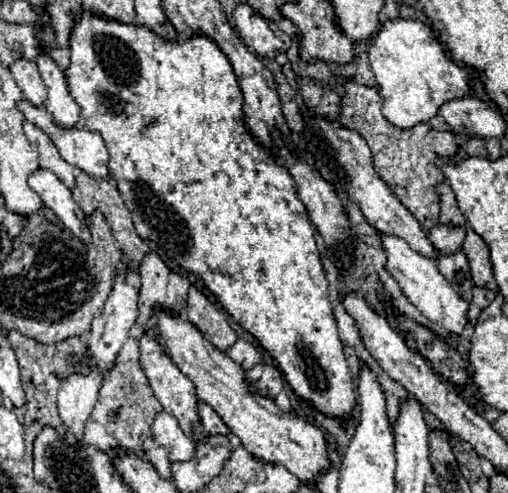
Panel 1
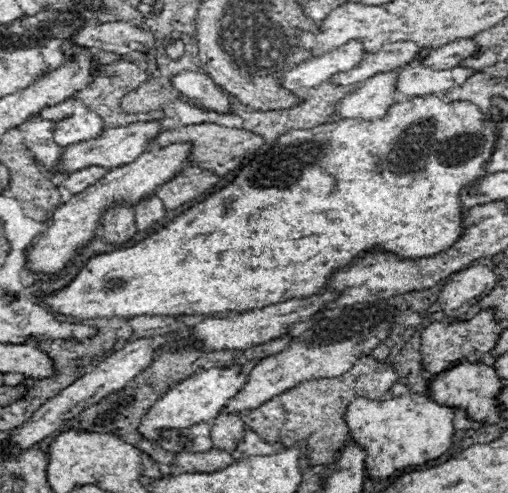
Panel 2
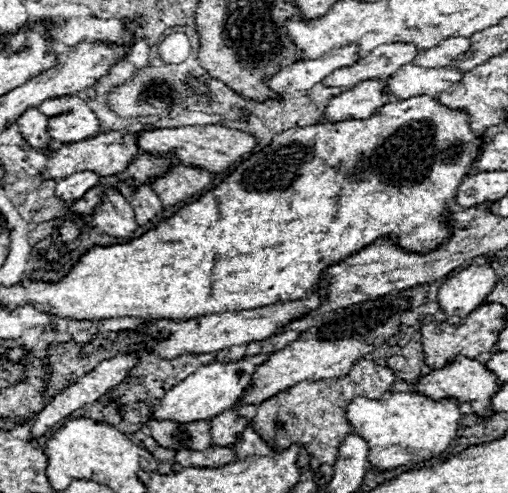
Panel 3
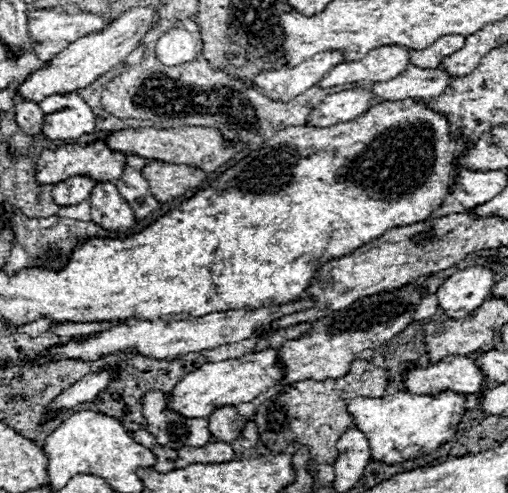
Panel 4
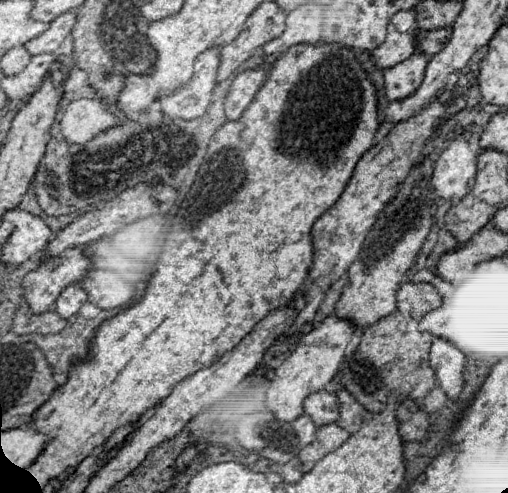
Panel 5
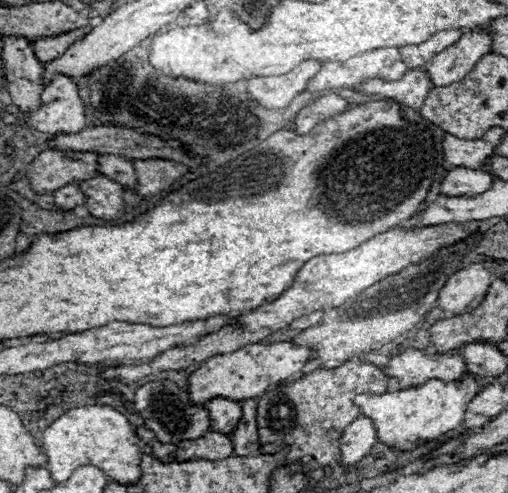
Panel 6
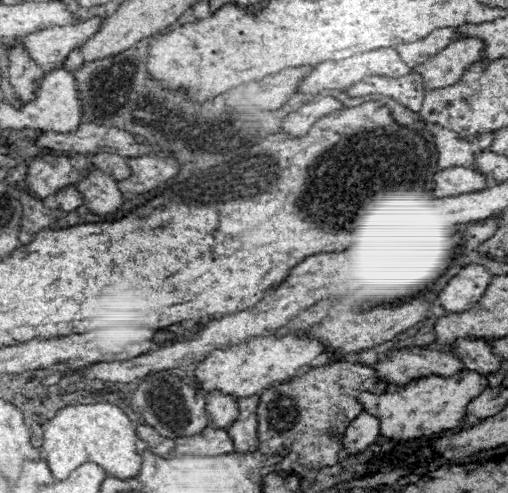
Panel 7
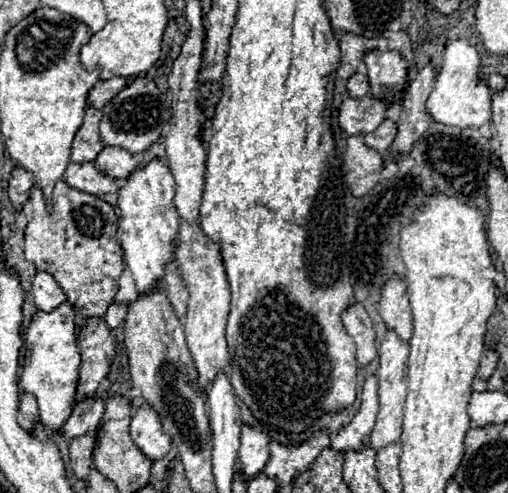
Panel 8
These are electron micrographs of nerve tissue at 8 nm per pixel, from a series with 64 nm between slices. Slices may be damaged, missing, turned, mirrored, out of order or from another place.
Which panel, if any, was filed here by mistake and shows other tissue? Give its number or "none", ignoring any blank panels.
none

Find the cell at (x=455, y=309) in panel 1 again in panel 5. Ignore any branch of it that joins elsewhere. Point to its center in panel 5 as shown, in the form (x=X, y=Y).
(x=313, y=366)

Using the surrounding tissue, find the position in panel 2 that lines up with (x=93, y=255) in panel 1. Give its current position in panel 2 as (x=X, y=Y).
(x=275, y=87)

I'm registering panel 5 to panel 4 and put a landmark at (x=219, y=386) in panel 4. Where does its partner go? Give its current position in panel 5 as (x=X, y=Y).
(x=299, y=383)

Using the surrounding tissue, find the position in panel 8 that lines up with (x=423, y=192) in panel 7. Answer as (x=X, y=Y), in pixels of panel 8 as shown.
(x=251, y=424)

